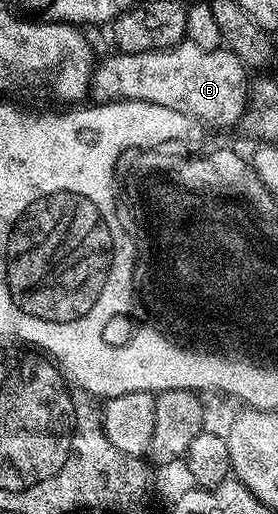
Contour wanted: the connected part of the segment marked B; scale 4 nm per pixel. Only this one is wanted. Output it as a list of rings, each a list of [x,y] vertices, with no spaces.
[[[188,39],[180,45],[169,49],[156,49],[153,53],[122,53],[114,52],[114,57],[100,58],[93,70],[91,97],[94,102],[108,103],[111,101],[150,101],[159,107],[171,107],[171,111],[183,111],[200,121],[202,126],[214,125],[217,129],[225,129],[228,125],[236,126],[245,114],[249,99],[250,78],[245,77],[246,66],[229,49],[200,49]]]

